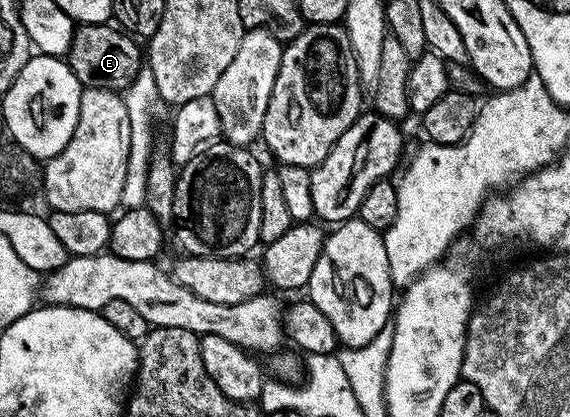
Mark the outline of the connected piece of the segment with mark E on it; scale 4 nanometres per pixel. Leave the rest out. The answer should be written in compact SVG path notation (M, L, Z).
M78 24L73 30L71 47L67 54L67 64L86 89L110 89L116 93L129 88L143 66L143 49L124 28L116 24Z

